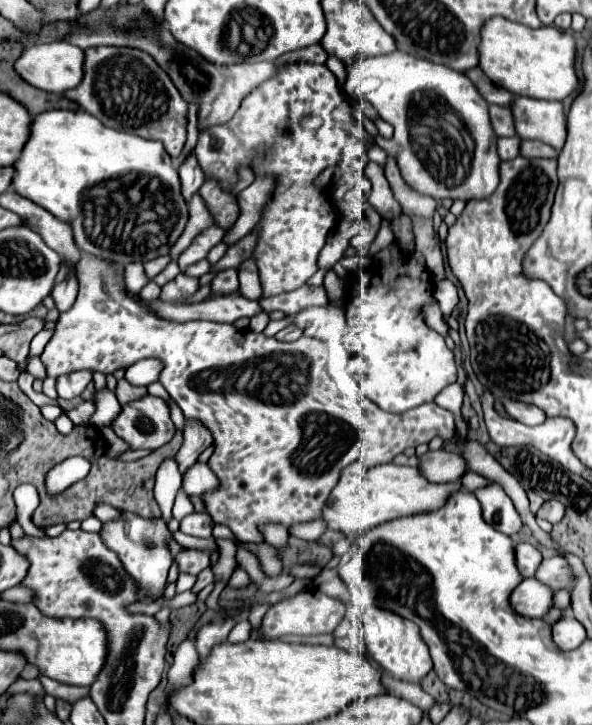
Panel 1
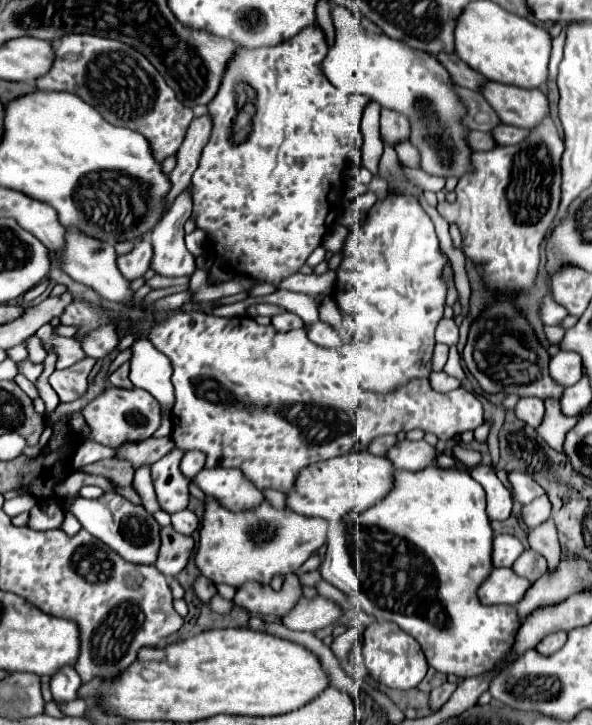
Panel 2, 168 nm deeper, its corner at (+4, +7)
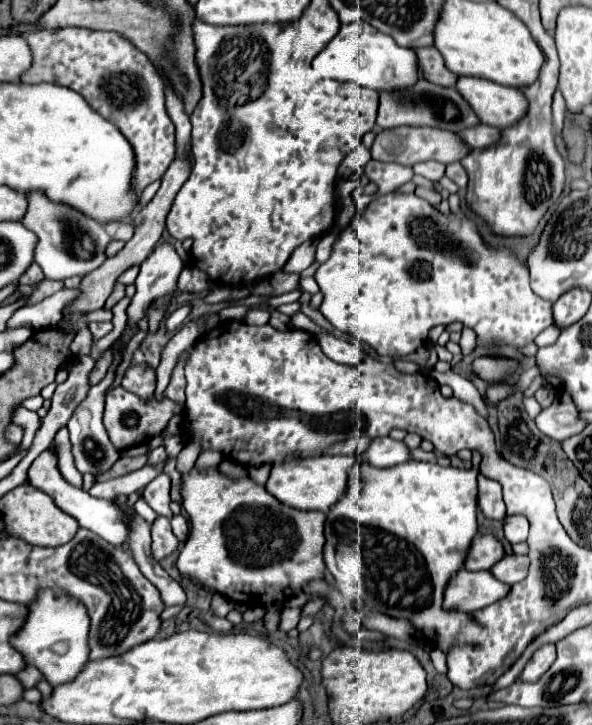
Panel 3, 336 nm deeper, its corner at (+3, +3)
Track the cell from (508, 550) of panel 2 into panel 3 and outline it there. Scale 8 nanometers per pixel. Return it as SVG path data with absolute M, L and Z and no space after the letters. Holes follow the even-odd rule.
M476 536L468 552L464 568L468 570L490 570L496 560L502 560L504 546L496 536Z

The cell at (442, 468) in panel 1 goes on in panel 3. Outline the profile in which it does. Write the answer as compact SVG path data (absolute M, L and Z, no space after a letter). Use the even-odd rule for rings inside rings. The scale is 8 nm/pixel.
M390 436L374 438L364 456L372 466L396 466L412 460L410 448L404 442L392 440Z

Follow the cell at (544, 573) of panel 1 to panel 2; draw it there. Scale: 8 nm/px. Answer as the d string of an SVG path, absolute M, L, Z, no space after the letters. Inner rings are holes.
M527 548L511 566L511 570L517 576L527 578L529 582L537 580L537 576L541 576L541 572L545 572L545 568L547 568L547 560L541 554L533 552L531 548Z

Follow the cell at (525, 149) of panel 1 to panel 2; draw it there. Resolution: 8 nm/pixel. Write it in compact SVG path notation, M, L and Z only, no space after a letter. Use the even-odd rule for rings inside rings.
M499 124L491 130L493 134L493 140L501 146L507 146L507 144L519 144L525 136L527 136L527 130L523 128L517 128L517 126L507 126L507 124Z

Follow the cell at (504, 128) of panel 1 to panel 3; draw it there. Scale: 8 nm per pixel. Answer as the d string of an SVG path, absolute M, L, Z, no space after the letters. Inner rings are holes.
M420 80L414 88L404 88L396 92L380 94L378 108L378 128L396 128L396 126L432 126L450 132L462 132L466 128L474 128L480 124L476 112L466 104L456 88L442 88L430 84L428 80Z

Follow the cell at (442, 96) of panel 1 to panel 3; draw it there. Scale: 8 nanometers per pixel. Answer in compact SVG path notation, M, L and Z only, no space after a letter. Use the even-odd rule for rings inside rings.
M362 20L342 24L340 32L312 60L312 68L320 72L322 78L332 78L338 82L354 82L364 88L374 88L376 92L410 88L418 80L422 80L422 72L418 72L418 56L414 56L414 50L398 46L390 36L378 32L374 26Z

